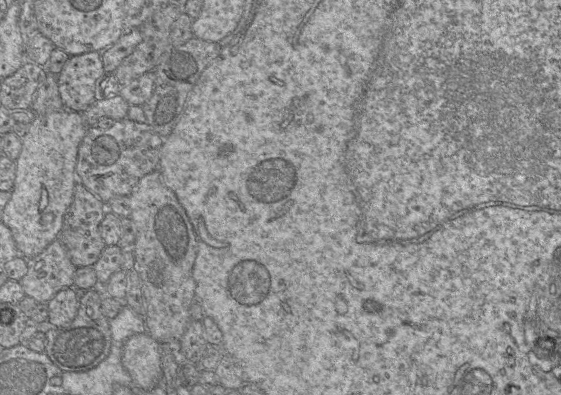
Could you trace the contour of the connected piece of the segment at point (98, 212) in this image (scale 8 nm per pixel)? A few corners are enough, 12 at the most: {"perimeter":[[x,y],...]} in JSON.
{"perimeter":[[78,181],[58,237],[77,269],[107,247],[106,204]]}

